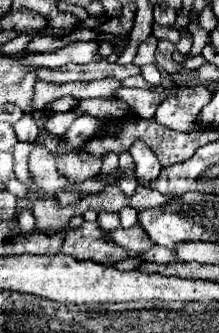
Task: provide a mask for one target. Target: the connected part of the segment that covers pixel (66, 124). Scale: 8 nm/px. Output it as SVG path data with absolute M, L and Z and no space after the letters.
M72 110L72 112L64 112L64 114L54 114L50 122L42 124L42 128L58 136L58 138L62 138L62 136L68 132L68 128L70 128L70 124L74 122L76 116L78 116L78 114L76 114L74 110Z

